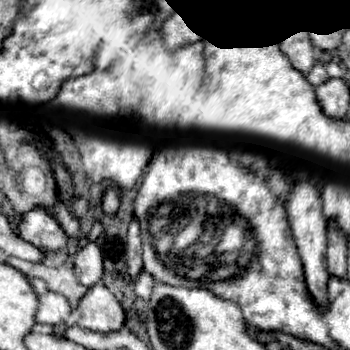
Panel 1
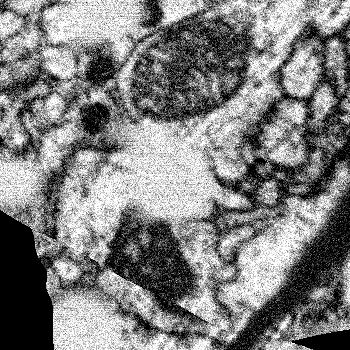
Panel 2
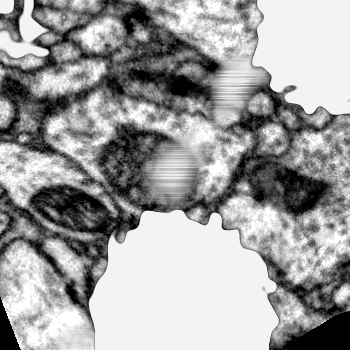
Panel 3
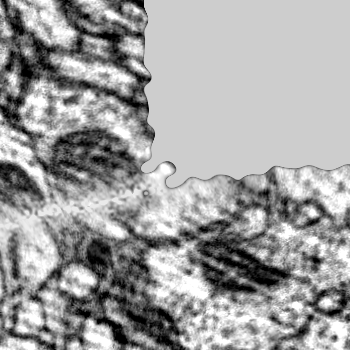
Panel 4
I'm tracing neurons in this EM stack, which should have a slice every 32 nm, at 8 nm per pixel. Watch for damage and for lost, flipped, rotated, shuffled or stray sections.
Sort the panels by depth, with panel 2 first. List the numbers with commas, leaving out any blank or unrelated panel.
2, 1, 4, 3

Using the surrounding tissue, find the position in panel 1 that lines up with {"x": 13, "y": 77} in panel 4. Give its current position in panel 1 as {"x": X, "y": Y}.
{"x": 297, "y": 342}

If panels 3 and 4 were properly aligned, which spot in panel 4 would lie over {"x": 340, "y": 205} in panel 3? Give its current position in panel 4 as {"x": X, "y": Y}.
{"x": 266, "y": 297}

